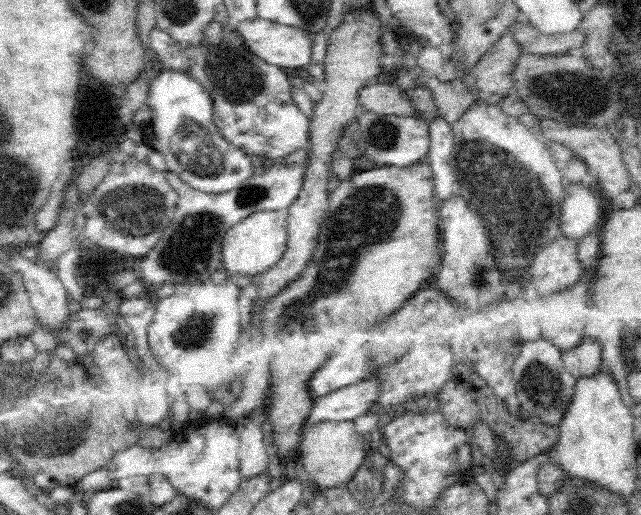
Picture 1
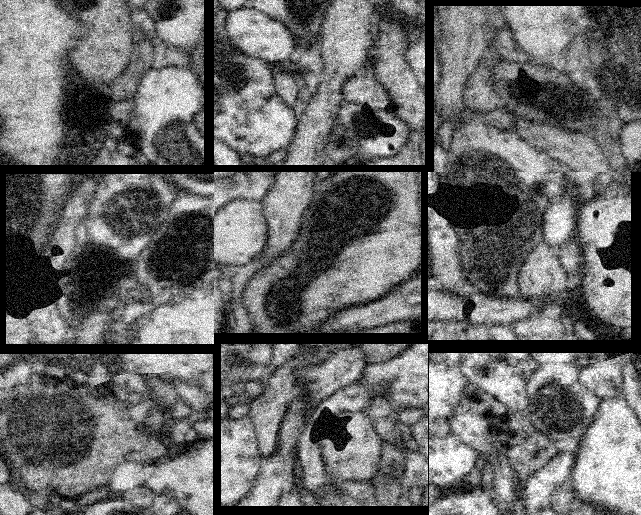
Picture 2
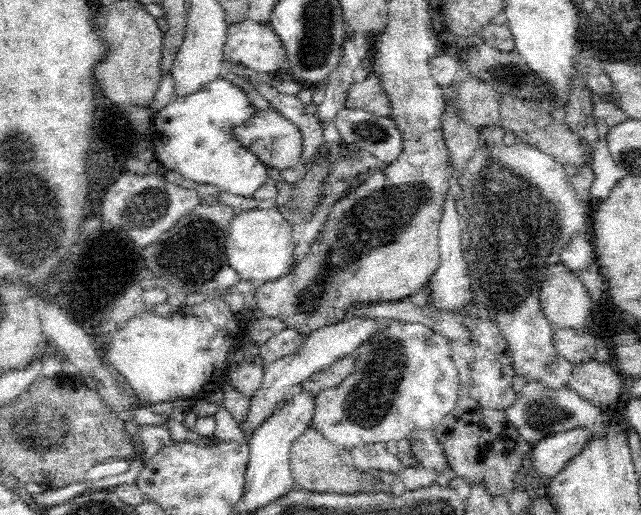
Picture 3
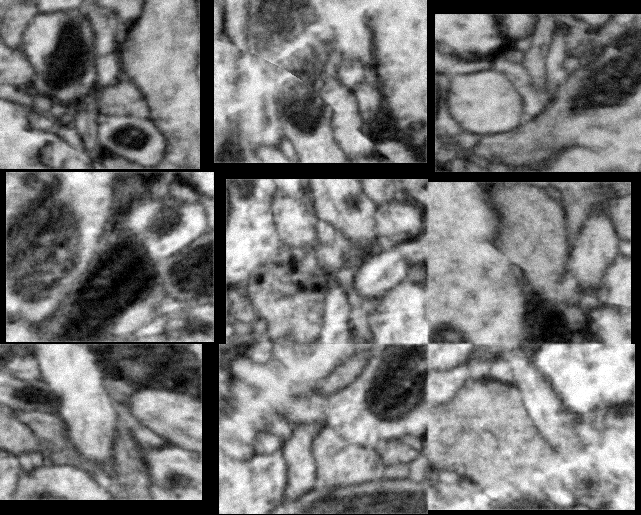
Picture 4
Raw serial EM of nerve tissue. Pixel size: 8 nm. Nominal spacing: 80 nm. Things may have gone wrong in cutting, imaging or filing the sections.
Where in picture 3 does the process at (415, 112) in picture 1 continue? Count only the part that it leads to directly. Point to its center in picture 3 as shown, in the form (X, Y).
(368, 94)

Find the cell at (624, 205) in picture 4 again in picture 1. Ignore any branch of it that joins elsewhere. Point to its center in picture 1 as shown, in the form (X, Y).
(285, 46)

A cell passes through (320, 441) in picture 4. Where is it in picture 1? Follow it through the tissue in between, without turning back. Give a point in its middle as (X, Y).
(331, 452)

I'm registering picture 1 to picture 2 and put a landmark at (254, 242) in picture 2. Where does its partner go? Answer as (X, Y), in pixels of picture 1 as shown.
(274, 254)

